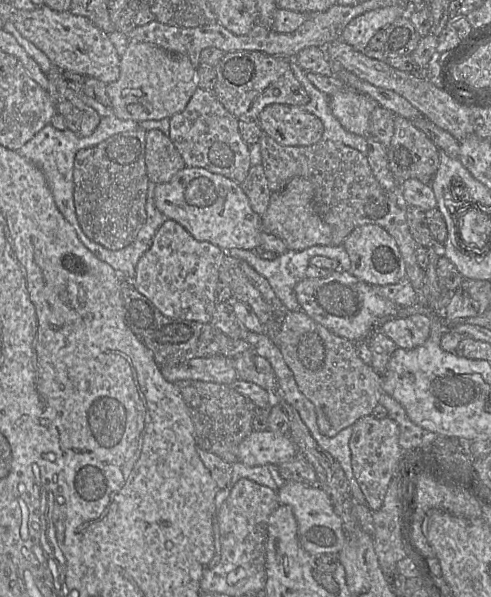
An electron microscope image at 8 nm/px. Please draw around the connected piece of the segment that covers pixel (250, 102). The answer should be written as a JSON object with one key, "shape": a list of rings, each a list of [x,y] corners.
{"shape":[[[260,51],[227,52],[215,65],[214,94],[238,121],[256,121],[262,110],[271,104],[304,106],[309,96],[294,76],[291,59],[294,61],[294,58],[270,56]]]}

